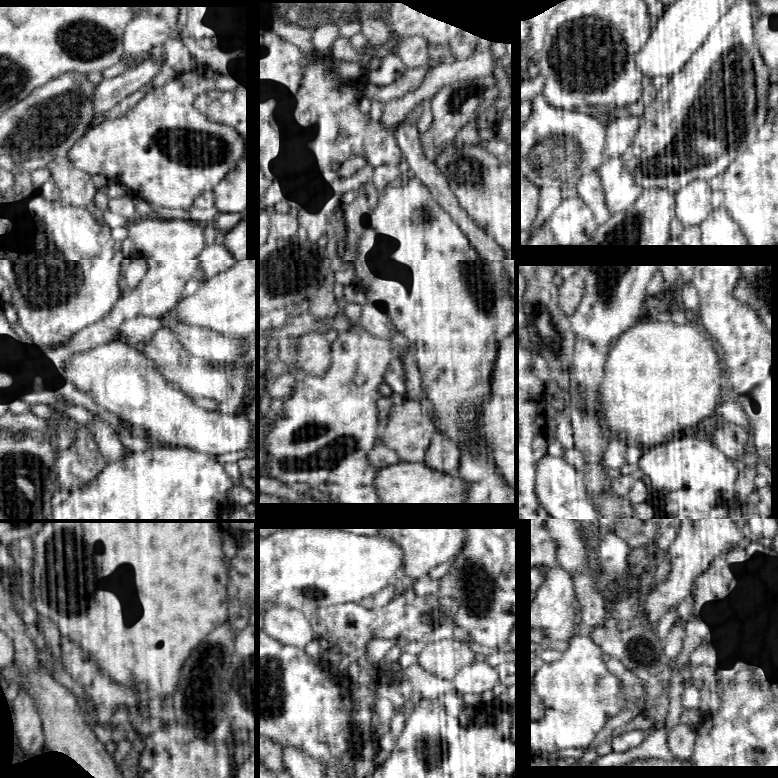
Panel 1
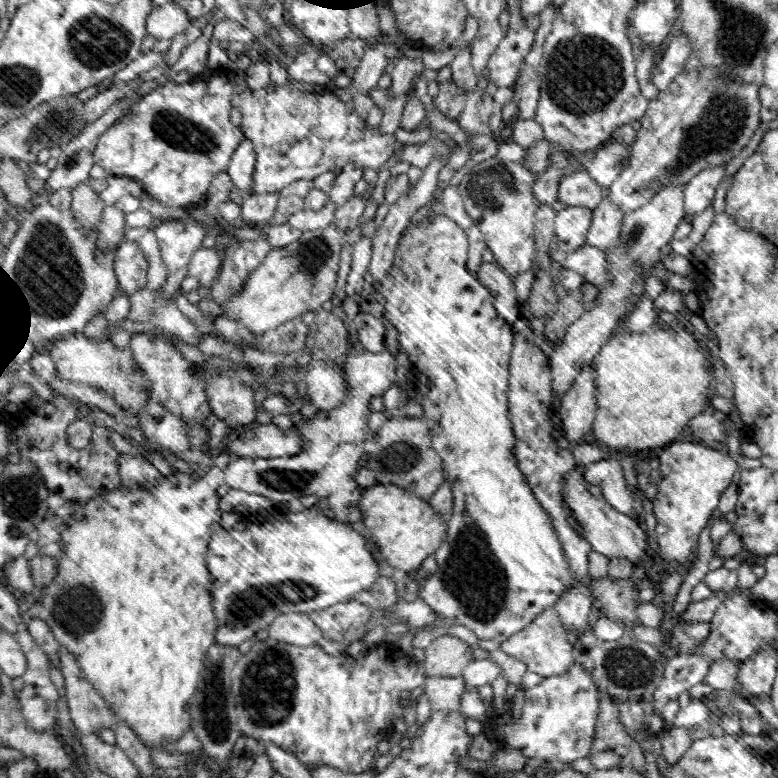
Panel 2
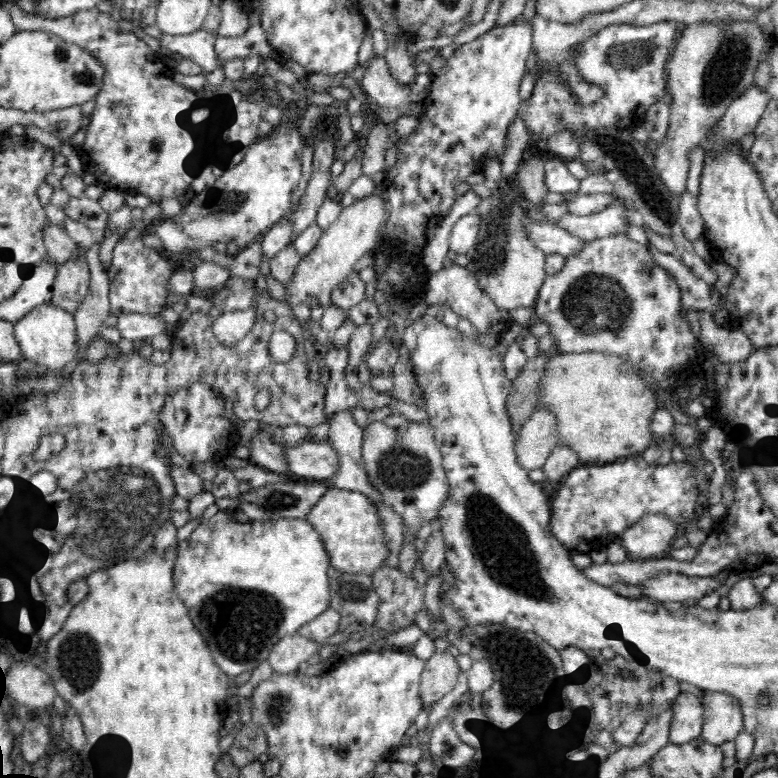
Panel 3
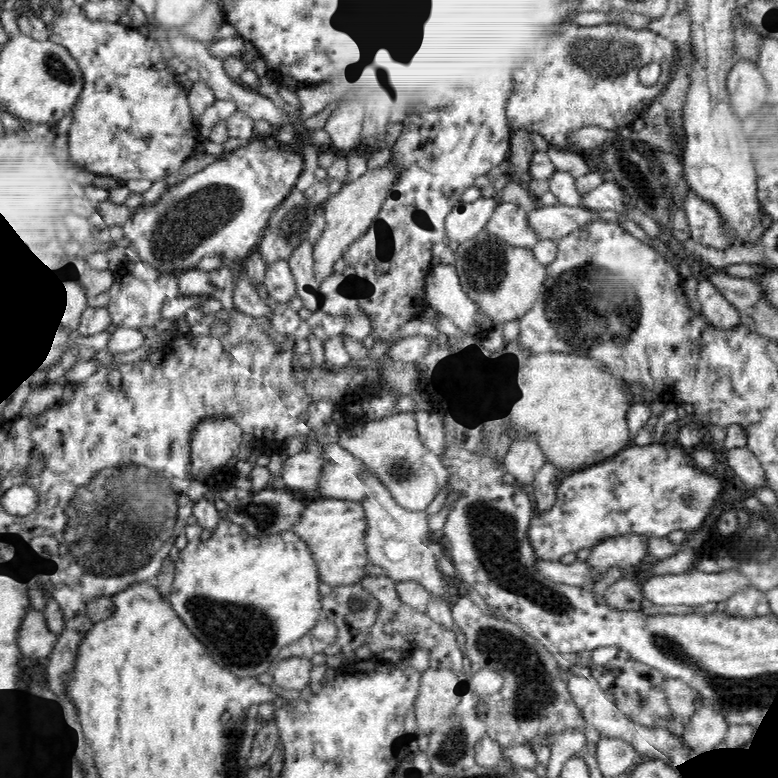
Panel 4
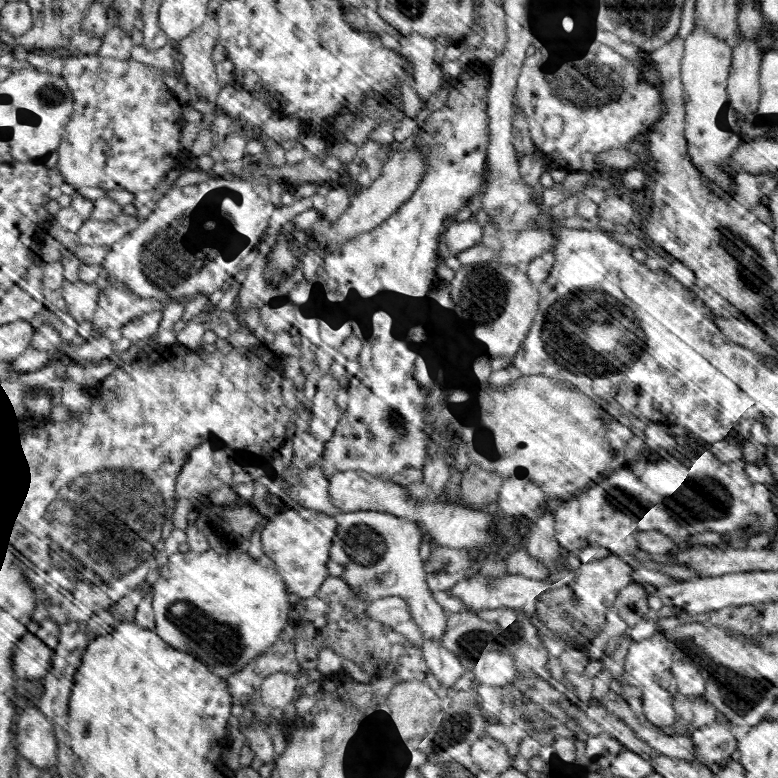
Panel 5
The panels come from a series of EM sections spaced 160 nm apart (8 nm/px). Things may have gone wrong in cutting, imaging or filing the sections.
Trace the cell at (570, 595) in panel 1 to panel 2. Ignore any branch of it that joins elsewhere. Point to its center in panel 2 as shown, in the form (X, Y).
(544, 646)

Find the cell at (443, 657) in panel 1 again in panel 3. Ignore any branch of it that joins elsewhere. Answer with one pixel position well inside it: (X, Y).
(441, 671)

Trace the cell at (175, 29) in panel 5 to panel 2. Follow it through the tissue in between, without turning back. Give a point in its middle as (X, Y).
(167, 22)

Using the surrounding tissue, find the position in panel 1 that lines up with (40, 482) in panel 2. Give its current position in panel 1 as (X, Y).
(35, 482)

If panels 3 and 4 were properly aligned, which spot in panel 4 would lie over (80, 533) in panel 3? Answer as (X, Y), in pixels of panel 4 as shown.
(86, 539)

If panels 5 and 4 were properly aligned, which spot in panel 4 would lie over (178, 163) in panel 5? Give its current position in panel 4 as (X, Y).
(181, 147)

